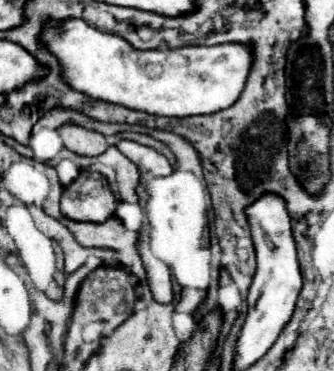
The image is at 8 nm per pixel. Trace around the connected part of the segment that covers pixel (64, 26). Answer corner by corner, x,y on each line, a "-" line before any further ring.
66,18
62,22
48,20
40,32
40,44
52,52
60,62
62,80
78,90
88,94
94,100
104,100
112,104
122,104
132,110
156,114
156,116
196,116
196,114
214,114
232,106
248,78
248,68
252,66
254,54
248,46
242,44
218,44
218,46
182,46
172,50
136,50
118,34
100,32
94,26
86,24
80,18

